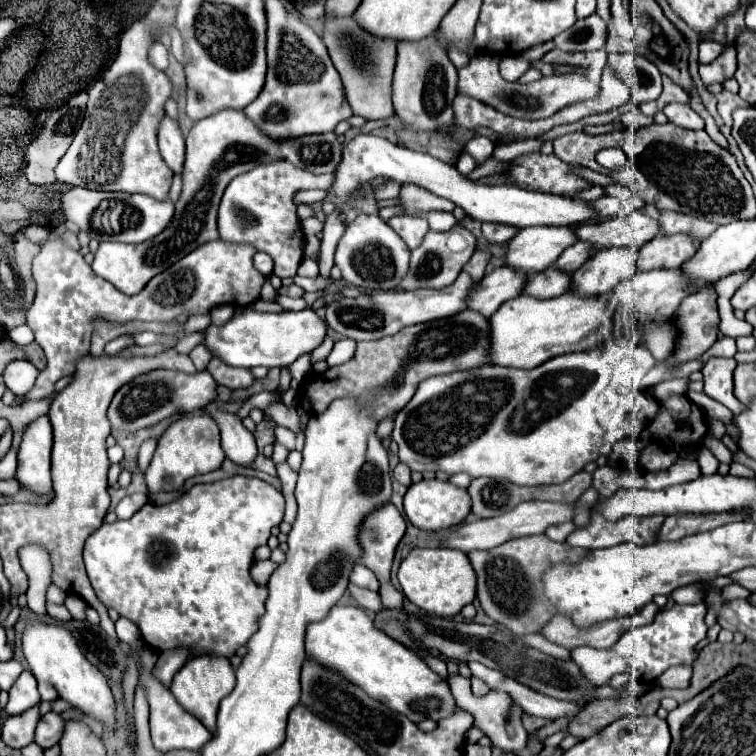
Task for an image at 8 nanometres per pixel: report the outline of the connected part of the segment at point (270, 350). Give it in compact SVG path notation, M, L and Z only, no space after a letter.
M247 309L245 313L235 313L231 317L231 321L223 327L215 327L209 325L205 329L205 345L209 347L209 351L219 357L221 361L225 361L227 365L233 367L257 367L257 365L265 365L265 367L289 367L297 357L311 353L313 349L317 349L327 333L327 325L323 319L319 319L319 315L313 309L303 309L303 311L281 311L281 313L259 313L253 309Z

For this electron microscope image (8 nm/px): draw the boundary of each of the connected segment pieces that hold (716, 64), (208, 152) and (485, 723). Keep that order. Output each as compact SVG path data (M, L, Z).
M731 41L731 43L725 45L723 53L713 63L699 67L701 81L707 85L712 93L723 91L723 81L729 79L729 77L733 77L735 63L737 63L737 57L735 57L735 41Z
M223 109L211 117L201 119L187 137L187 159L183 171L183 193L175 205L175 217L171 225L157 237L139 243L101 243L93 271L113 283L125 295L137 295L155 275L169 269L181 257L197 249L207 241L219 239L217 231L217 207L225 187L241 173L251 171L255 165L271 163L287 159L299 169L305 169L315 175L333 173L341 161L343 145L339 143L335 133L319 133L319 135L303 135L287 141L271 141L265 133L259 133L255 123L243 113L235 109Z
M459 675L449 677L449 685L451 685L451 693L453 693L457 705L461 709L467 709L475 717L475 725L491 739L491 743L495 747L499 747L499 749L503 749L507 753L517 753L517 751L521 751L521 749L527 747L529 735L527 735L527 731L521 725L521 713L523 711L519 709L519 705L515 705L511 701L509 695L505 695L501 691L489 691L485 697L475 697L475 695L471 695L469 679L459 677Z

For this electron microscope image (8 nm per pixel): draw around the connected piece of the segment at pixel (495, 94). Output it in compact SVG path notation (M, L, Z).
M475 55L471 57L469 65L459 69L459 93L473 97L485 105L491 105L493 109L517 117L517 119L545 119L553 115L555 111L563 109L565 105L571 105L575 101L591 99L597 95L597 85L591 83L587 77L571 73L571 75L553 75L553 77L541 77L539 81L533 81L529 85L521 83L509 83L499 75L499 57L495 55Z

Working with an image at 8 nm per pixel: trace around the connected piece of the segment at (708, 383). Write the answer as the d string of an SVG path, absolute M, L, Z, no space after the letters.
M711 357L707 365L701 369L703 373L703 393L711 399L719 401L727 409L731 409L733 415L743 413L747 409L743 403L737 401L733 395L733 371L737 361L735 359L723 359L723 357Z

